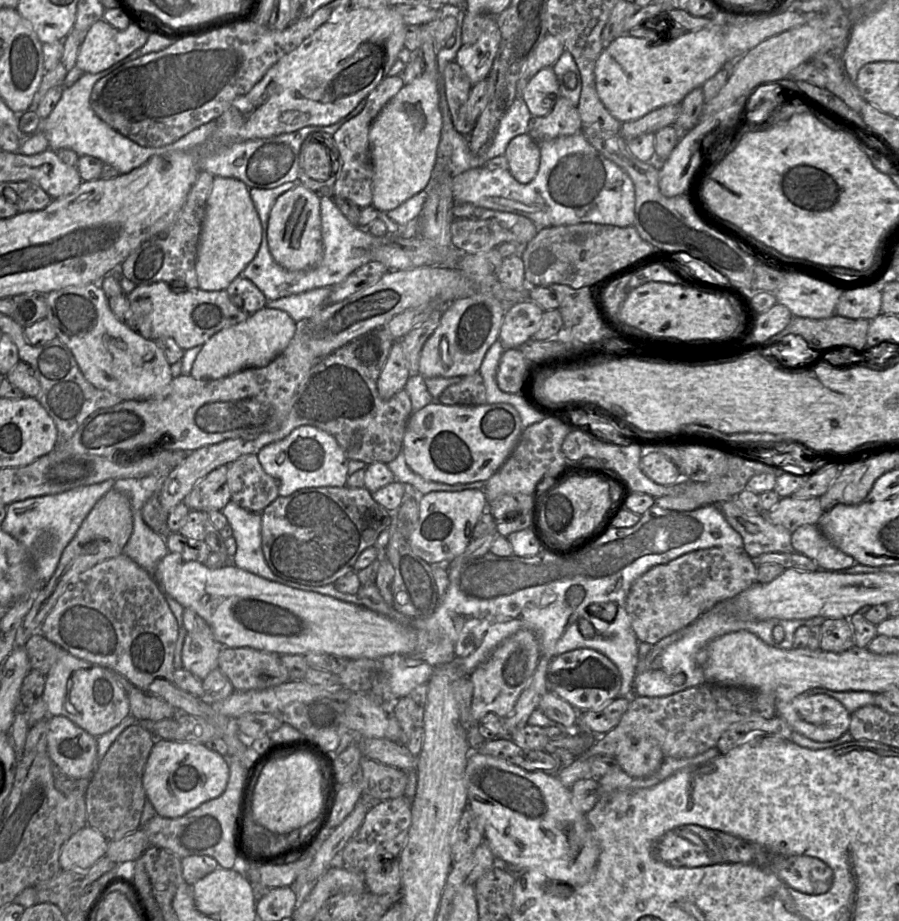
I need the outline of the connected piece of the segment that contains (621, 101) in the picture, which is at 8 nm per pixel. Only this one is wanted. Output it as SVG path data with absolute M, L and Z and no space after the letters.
M776 11L771 17L741 24L722 24L698 31L686 31L676 39L651 42L628 34L605 47L595 66L597 94L608 112L619 122L639 119L670 104L681 103L685 96L713 77L733 58L743 58L764 40L804 25L809 16L800 11Z

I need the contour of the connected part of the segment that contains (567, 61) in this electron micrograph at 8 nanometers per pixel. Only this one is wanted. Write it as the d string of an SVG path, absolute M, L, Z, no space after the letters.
M565 49L552 68L558 80L560 96L577 106L581 94L581 76L572 54Z

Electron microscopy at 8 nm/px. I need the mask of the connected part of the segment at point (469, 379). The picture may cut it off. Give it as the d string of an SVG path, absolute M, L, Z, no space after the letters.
M479 372L462 377L458 384L447 387L437 401L443 405L477 406L487 404L484 380Z

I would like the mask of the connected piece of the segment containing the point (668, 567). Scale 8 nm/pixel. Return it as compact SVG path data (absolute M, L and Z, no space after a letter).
M712 547L659 564L634 581L626 609L638 642L655 644L690 625L719 602L731 600L757 582L758 565L743 548Z

